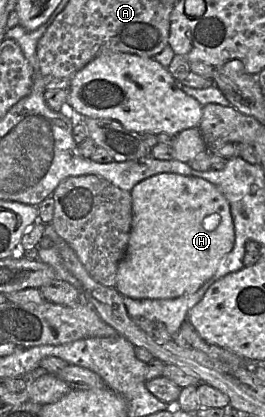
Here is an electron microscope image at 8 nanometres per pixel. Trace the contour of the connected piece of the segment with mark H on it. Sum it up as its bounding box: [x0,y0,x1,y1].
[116,173,235,299]

